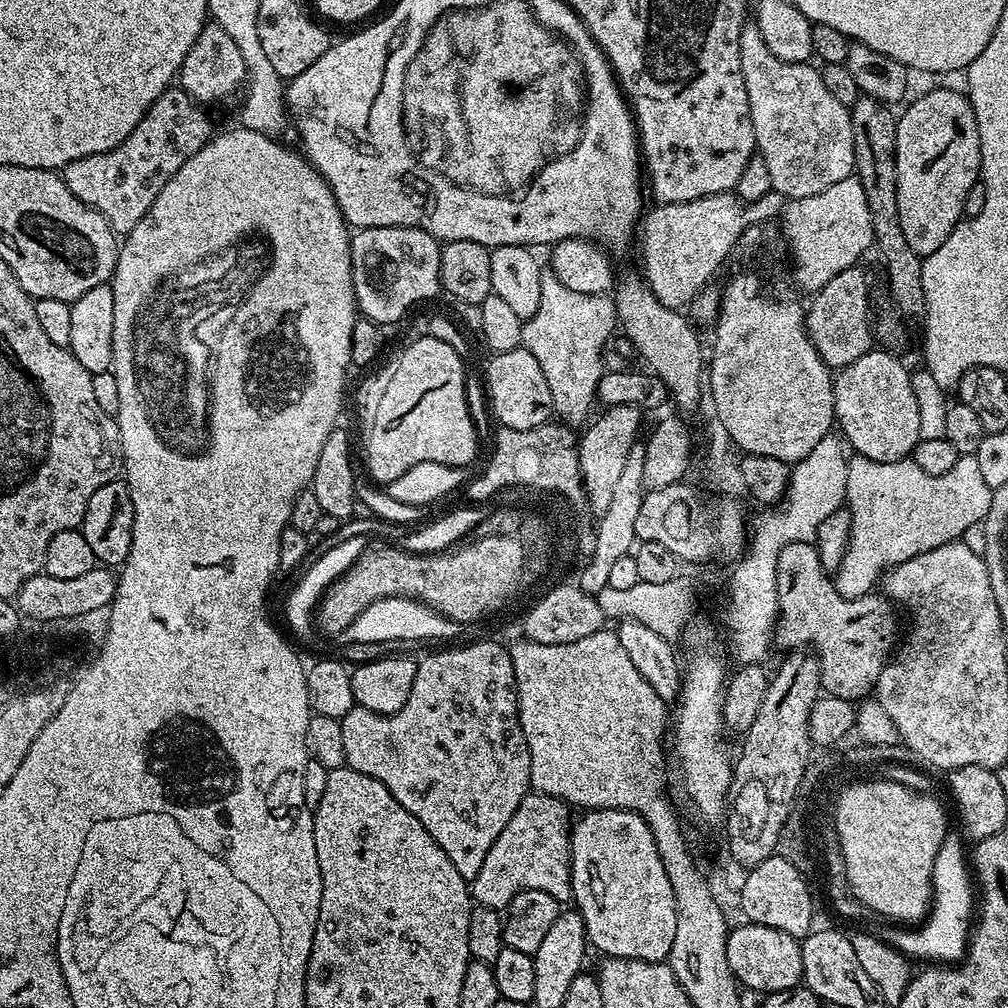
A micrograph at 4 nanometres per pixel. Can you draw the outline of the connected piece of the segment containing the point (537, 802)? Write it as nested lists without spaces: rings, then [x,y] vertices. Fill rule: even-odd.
[[[535,790],[529,791],[522,798],[518,810],[514,810],[514,818],[506,822],[502,834],[498,834],[494,846],[490,846],[490,854],[482,861],[482,870],[470,882],[470,895],[477,905],[497,910],[507,909],[508,903],[526,890],[542,890],[550,894],[562,906],[572,900],[572,825],[573,817],[568,817],[569,805],[563,800],[547,796]]]

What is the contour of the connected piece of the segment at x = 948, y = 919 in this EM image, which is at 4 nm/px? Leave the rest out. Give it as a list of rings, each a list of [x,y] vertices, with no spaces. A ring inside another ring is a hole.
[[[958,857],[944,859],[937,859],[936,862],[935,875],[944,876],[944,880],[935,881],[934,899],[923,923],[919,926],[888,926],[892,928],[882,932],[883,939],[909,958],[917,956],[920,960],[928,960],[924,962],[959,962],[966,955],[970,943],[970,925],[974,920],[974,888],[968,885],[969,869],[968,872],[964,869]]]

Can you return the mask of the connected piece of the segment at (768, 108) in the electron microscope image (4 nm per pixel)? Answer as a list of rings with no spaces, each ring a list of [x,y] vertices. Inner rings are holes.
[[[754,22],[745,23],[738,50],[742,57],[742,78],[746,78],[746,98],[750,102],[756,150],[766,162],[766,170],[770,170],[772,191],[788,200],[810,198],[810,194],[822,194],[822,190],[834,186],[834,182],[842,182],[842,178],[853,175],[856,163],[852,113],[831,96],[830,90],[826,90],[819,71],[808,64],[782,62],[782,58],[774,58],[766,42],[762,42],[762,34]]]

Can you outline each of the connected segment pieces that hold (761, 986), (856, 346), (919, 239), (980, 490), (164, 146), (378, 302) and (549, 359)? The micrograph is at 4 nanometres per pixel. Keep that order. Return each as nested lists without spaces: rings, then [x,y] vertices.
[[[740,922],[728,933],[726,962],[730,962],[730,970],[736,975],[737,984],[745,989],[753,988],[759,994],[790,990],[804,979],[800,945],[797,937],[774,930],[774,926]]]
[[[857,266],[834,274],[826,286],[819,288],[811,297],[812,305],[807,305],[804,313],[804,325],[812,345],[826,362],[826,366],[839,370],[858,362],[862,354],[873,351],[874,319],[872,320],[872,288],[868,285],[868,276],[863,267]]]
[[[932,88],[929,92],[922,93],[904,113],[902,111],[899,113],[896,121],[896,169],[898,170],[898,198],[896,201],[898,202],[898,222],[902,222],[902,234],[906,234],[906,242],[910,246],[910,250],[917,252],[921,258],[934,254],[934,250],[938,250],[938,246],[942,246],[942,242],[946,242],[946,238],[950,238],[950,234],[960,223],[965,215],[964,203],[967,202],[972,187],[975,184],[977,187],[978,181],[981,179],[978,122],[972,109],[972,103],[963,91],[955,92],[952,88]]]
[[[848,456],[846,466],[846,509],[852,519],[849,546],[841,565],[835,570],[834,583],[842,598],[858,598],[877,587],[885,572],[894,566],[934,550],[934,546],[959,540],[972,527],[979,525],[988,517],[993,489],[986,486],[975,458],[958,458],[946,474],[931,476],[921,470],[911,458],[894,462],[874,462],[865,456]]]
[[[179,86],[165,88],[164,93],[144,111],[142,122],[138,122],[114,150],[78,158],[62,169],[70,194],[98,210],[113,232],[126,234],[134,230],[134,226],[142,222],[146,210],[154,206],[154,198],[162,194],[162,186],[166,186],[187,160],[212,139],[214,129],[204,112],[207,111]]]
[[[406,226],[357,228],[351,233],[352,285],[359,315],[375,324],[389,326],[407,314],[408,308],[441,295],[441,241],[426,230]]]
[[[550,270],[541,271],[540,277],[542,298],[538,310],[524,321],[520,343],[534,354],[546,377],[555,419],[569,426],[583,425],[593,415],[598,382],[605,374],[604,355],[618,328],[616,301],[608,294],[595,296],[569,290]]]

